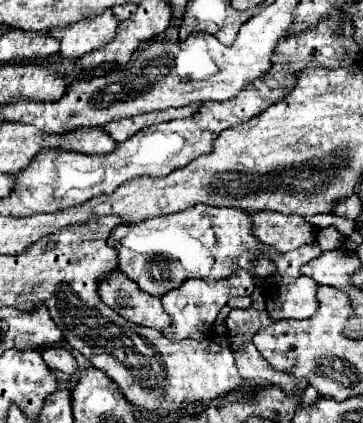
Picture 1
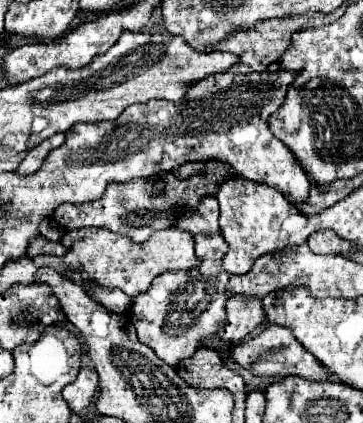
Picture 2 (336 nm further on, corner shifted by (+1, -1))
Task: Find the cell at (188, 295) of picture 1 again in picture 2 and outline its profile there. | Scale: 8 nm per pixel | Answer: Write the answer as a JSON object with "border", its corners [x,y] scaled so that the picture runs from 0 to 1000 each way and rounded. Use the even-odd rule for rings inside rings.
{"border":[[[609,551],[543,556],[537,603],[554,612],[554,626],[521,641],[455,641],[433,650],[416,678],[377,697],[361,716],[355,749],[377,778],[383,811],[416,820],[433,844],[471,868],[488,868],[493,853],[521,849],[570,806],[570,797],[609,778],[620,759],[620,716],[631,707],[631,645],[609,631],[620,593],[625,574]]]}

